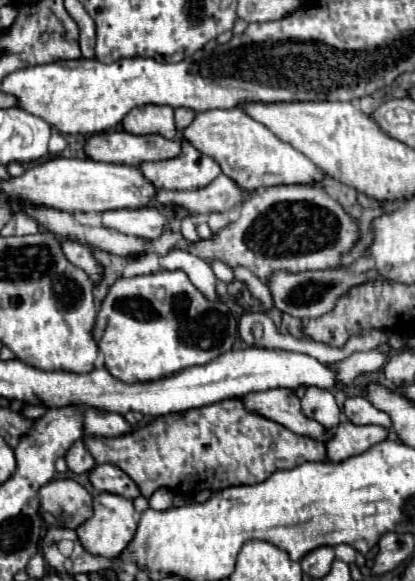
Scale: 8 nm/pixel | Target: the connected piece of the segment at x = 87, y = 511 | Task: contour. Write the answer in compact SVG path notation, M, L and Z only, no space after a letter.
M55 479L39 489L39 501L55 517L53 527L77 529L91 517L91 493L73 479Z

